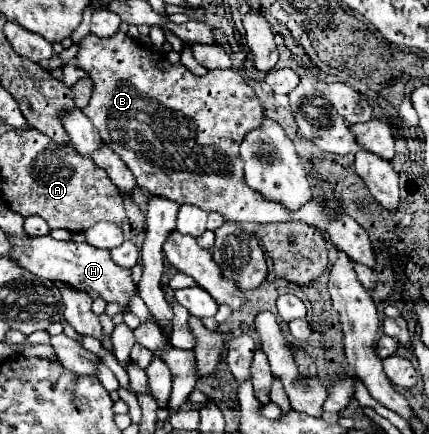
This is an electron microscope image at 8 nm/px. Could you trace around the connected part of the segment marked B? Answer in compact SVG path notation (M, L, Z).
M120 30L108 38L99 38L88 32L78 42L76 66L86 70L94 82L92 98L88 106L82 108L82 112L92 120L104 144L110 146L126 162L126 166L136 176L138 186L146 188L154 196L162 196L178 204L194 204L206 212L218 212L224 216L224 220L230 222L268 224L302 220L318 228L324 238L332 240L354 262L368 268L376 266L376 252L368 238L368 232L348 214L340 214L338 220L328 220L326 212L322 210L322 204L316 200L310 200L298 212L290 212L278 202L264 200L258 192L246 186L238 146L244 140L246 132L262 126L264 114L258 98L254 96L254 90L242 80L236 70L214 70L206 76L194 76L182 62L170 64L166 56L134 42L128 34Z

